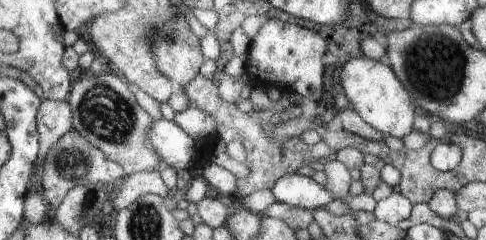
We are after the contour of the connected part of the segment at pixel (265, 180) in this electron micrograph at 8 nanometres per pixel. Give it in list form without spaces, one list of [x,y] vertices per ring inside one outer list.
[[[198,74],[190,83],[180,87],[179,90],[187,95],[189,107],[204,110],[214,118],[217,125],[217,135],[206,139],[206,146],[199,149],[198,157],[194,163],[196,166],[200,166],[203,169],[208,163],[211,163],[209,154],[216,153],[216,145],[220,145],[220,141],[223,141],[225,145],[232,143],[232,141],[239,141],[245,148],[246,159],[244,165],[248,167],[250,173],[245,179],[237,180],[237,190],[241,197],[256,193],[258,190],[272,189],[282,176],[294,174],[298,167],[318,161],[322,157],[327,159],[328,155],[330,155],[331,147],[324,141],[317,144],[306,144],[299,134],[283,142],[277,140],[265,130],[265,124],[270,121],[272,123],[282,123],[282,121],[277,120],[278,113],[272,110],[246,113],[240,111],[238,105],[220,98],[220,95],[218,95],[220,89],[218,89],[218,85],[214,84],[212,78],[206,79],[204,75]]]

